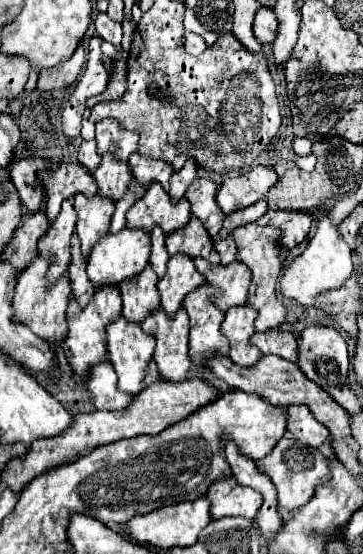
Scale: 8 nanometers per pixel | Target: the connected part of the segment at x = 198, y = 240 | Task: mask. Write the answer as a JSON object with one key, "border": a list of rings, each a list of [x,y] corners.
{"border":[[[190,219],[188,227],[184,231],[176,231],[166,237],[166,251],[170,255],[188,255],[190,259],[204,257],[204,249],[214,247],[210,241],[208,231],[204,231],[204,225],[198,219]]]}

